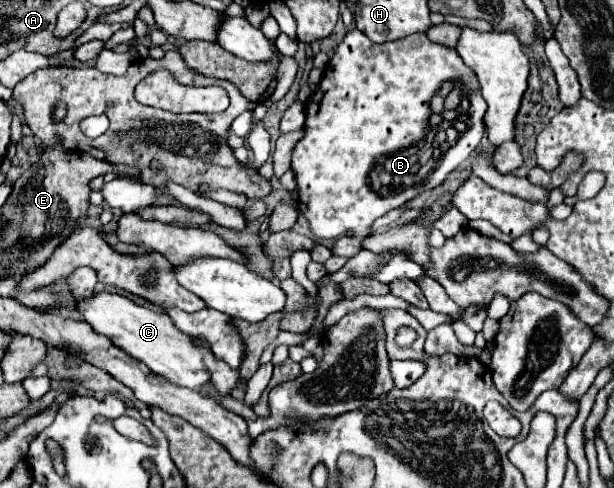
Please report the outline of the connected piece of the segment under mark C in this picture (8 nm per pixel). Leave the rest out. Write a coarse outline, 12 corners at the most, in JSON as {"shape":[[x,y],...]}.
{"shape":[[107,291],[73,309],[173,385],[229,395],[237,369],[163,311]]}

